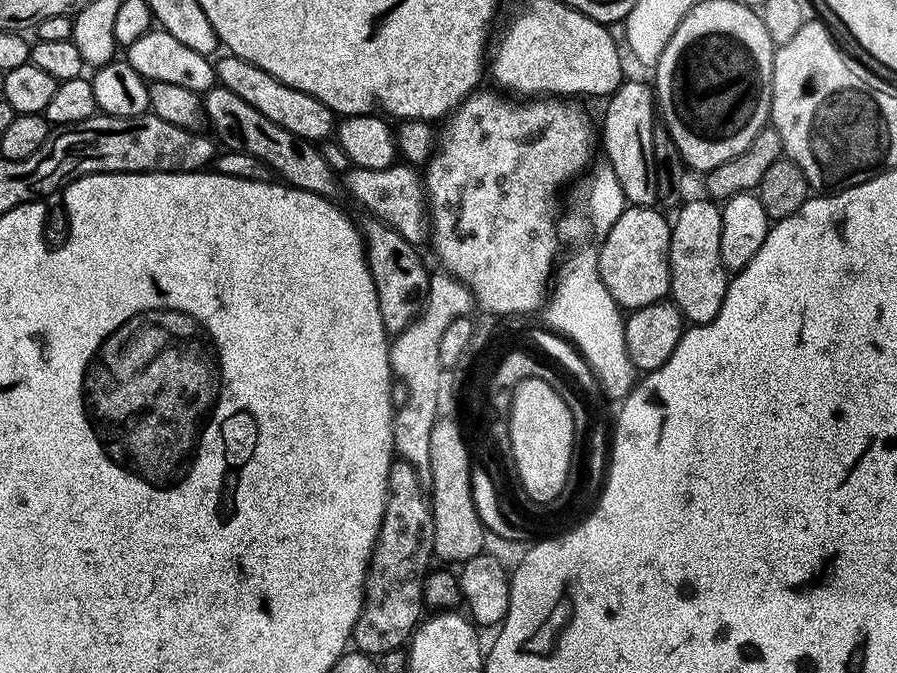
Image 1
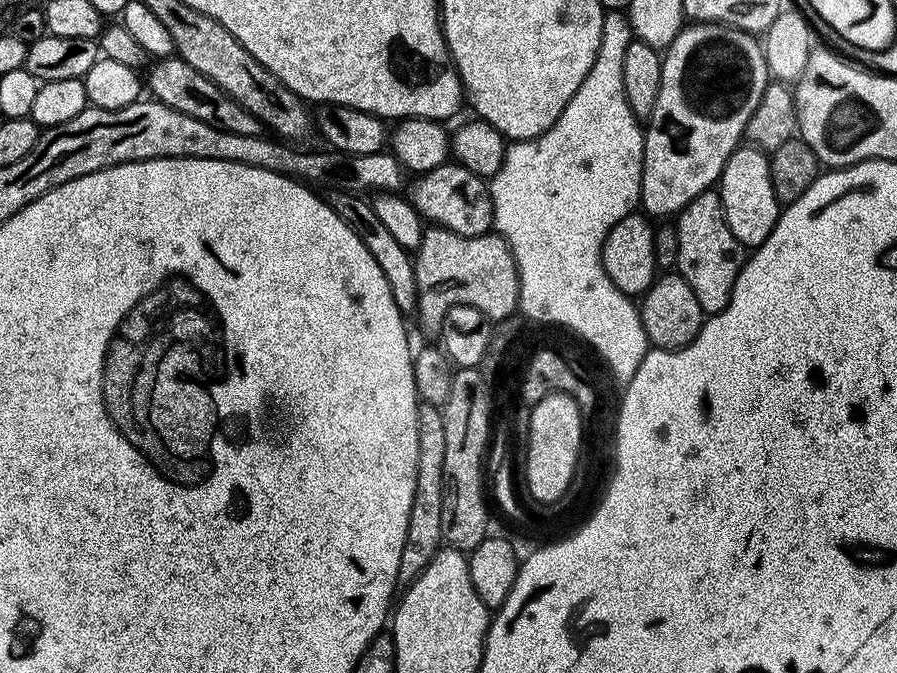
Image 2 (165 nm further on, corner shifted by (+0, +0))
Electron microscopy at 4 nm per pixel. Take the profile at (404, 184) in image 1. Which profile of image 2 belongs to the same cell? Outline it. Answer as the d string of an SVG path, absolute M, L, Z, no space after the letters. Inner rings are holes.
M449 162L417 177L409 185L408 199L419 215L439 227L460 233L463 237L487 235L492 228L493 206L487 181L461 164Z

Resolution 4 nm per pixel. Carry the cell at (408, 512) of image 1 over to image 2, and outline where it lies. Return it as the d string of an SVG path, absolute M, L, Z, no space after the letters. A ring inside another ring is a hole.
M426 401L418 405L418 448L419 469L416 472L415 498L412 503L407 544L403 548L402 562L399 563L398 582L408 585L432 561L433 554L441 547L442 498L444 497L444 468L446 456L446 436L443 413L437 406Z

